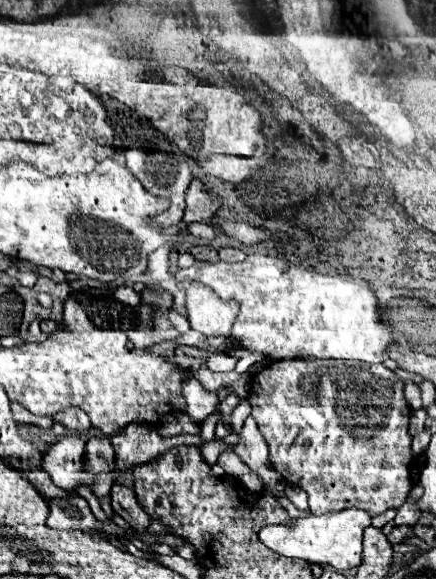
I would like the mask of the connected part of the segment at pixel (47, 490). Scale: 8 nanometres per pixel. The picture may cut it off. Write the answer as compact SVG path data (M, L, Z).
M37 468L37 470L21 470L21 474L23 474L23 478L27 478L27 480L31 480L31 482L33 482L33 486L37 488L37 492L39 492L43 498L69 496L69 492L59 490L59 488L51 482L49 474L47 474L45 470L41 470L41 468Z

